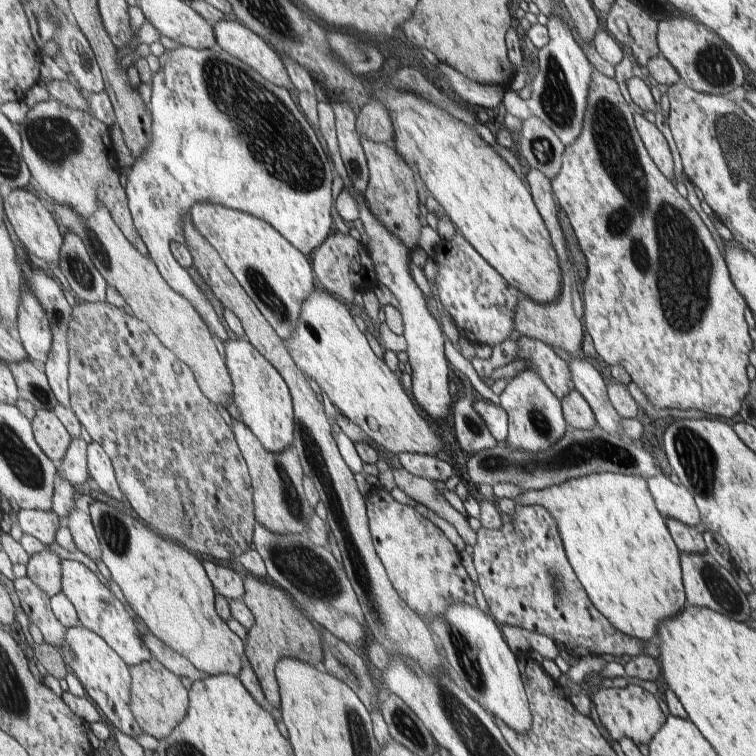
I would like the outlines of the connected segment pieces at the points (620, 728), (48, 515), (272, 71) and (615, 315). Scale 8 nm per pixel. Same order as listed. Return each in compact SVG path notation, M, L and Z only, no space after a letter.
M628 683L625 688L602 687L591 697L591 700L595 702L603 724L607 726L607 730L617 742L621 738L631 738L637 745L649 746L649 742L653 742L655 734L663 728L665 716L663 716L663 708L661 708L659 700L639 684Z
M21 509L18 512L19 524L24 533L35 536L43 542L43 545L51 545L56 542L56 535L61 528L61 517L53 510Z
M235 20L217 22L214 32L218 47L261 72L271 83L289 90L297 97L299 88L295 86L286 70L281 55L265 39Z
M593 66L593 82L589 90L589 102L587 102L587 112L585 112L585 122L583 122L583 132L579 134L577 142L567 146L563 154L563 164L559 176L555 176L553 188L555 188L556 199L565 214L577 237L582 253L588 263L588 275L582 284L582 294L584 302L584 322L587 333L592 337L594 347L601 359L607 365L621 366L632 378L643 392L648 402L659 410L669 410L673 414L709 414L709 416L719 416L719 418L731 419L739 412L739 406L749 390L749 380L745 376L745 366L747 366L747 352L751 352L753 344L749 338L747 324L743 320L743 310L746 302L737 294L734 282L729 280L726 262L721 258L709 230L705 228L703 220L697 216L697 212L689 206L685 198L673 188L673 184L667 180L659 166L655 164L647 151L646 144L643 143L642 136L639 135L638 127L635 123L636 108L627 104L623 92L619 90L619 84L605 76L599 68Z

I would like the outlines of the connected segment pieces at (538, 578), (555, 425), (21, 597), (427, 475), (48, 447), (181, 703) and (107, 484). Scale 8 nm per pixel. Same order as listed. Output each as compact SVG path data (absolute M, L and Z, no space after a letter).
M516 506L515 509L513 516L501 513L503 524L499 529L482 527L477 532L479 542L472 553L480 588L495 621L501 626L507 624L529 632L547 634L561 649L576 658L605 654L618 657L624 657L625 654L629 657L646 655L645 646L652 642L641 641L617 630L589 598L567 557L557 518L545 506Z
M531 368L520 370L515 377L507 380L507 386L500 394L500 404L505 408L508 415L509 438L505 444L509 450L525 450L525 452L537 452L539 454L543 450L549 450L567 433L568 423L565 414L563 414L561 400L549 390L549 386L543 382L543 378L539 374L535 374Z
M14 578L12 581L14 593L19 605L42 633L44 641L61 652L65 644L65 630L51 608L51 597L41 590L31 578Z
M403 452L398 455L401 465L413 475L421 476L431 482L447 482L453 476L453 466L437 456Z
M36 410L32 427L39 446L49 459L52 462L63 462L73 438L59 416L53 410Z
M158 659L147 660L136 666L130 666L133 676L131 686L131 710L141 724L143 732L157 740L167 738L173 730L187 717L190 700L189 690L185 688L183 680L168 670Z
M93 441L88 444L88 467L91 483L94 483L111 494L113 498L117 500L127 500L125 494L123 494L121 487L119 487L118 479L114 470L114 463L111 462L111 458L103 446L94 443Z

